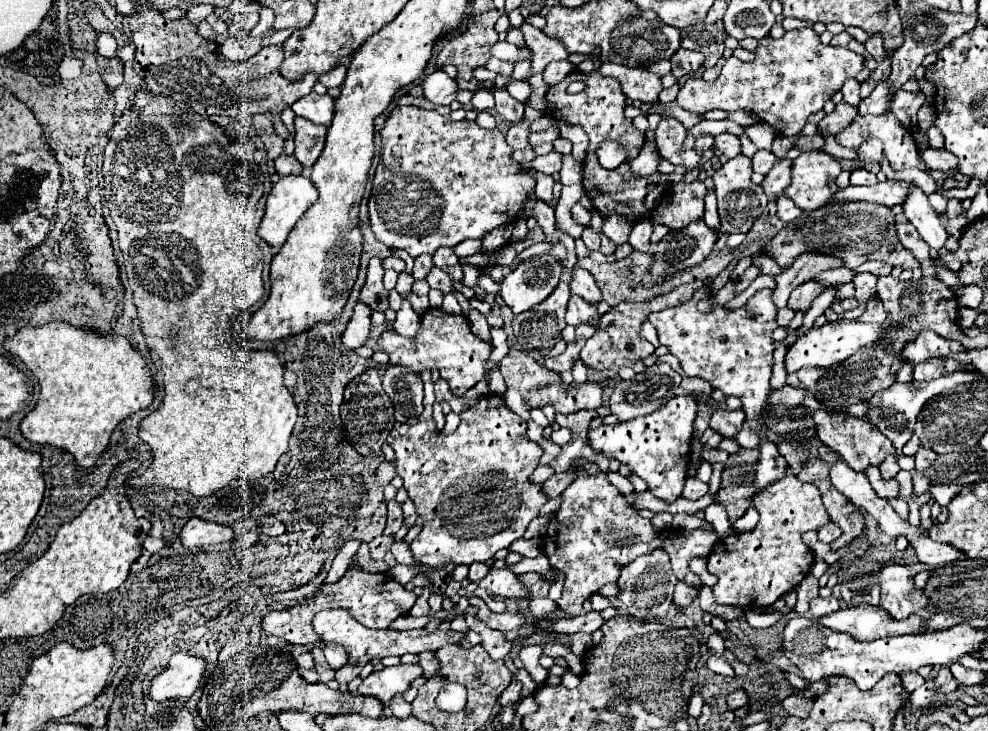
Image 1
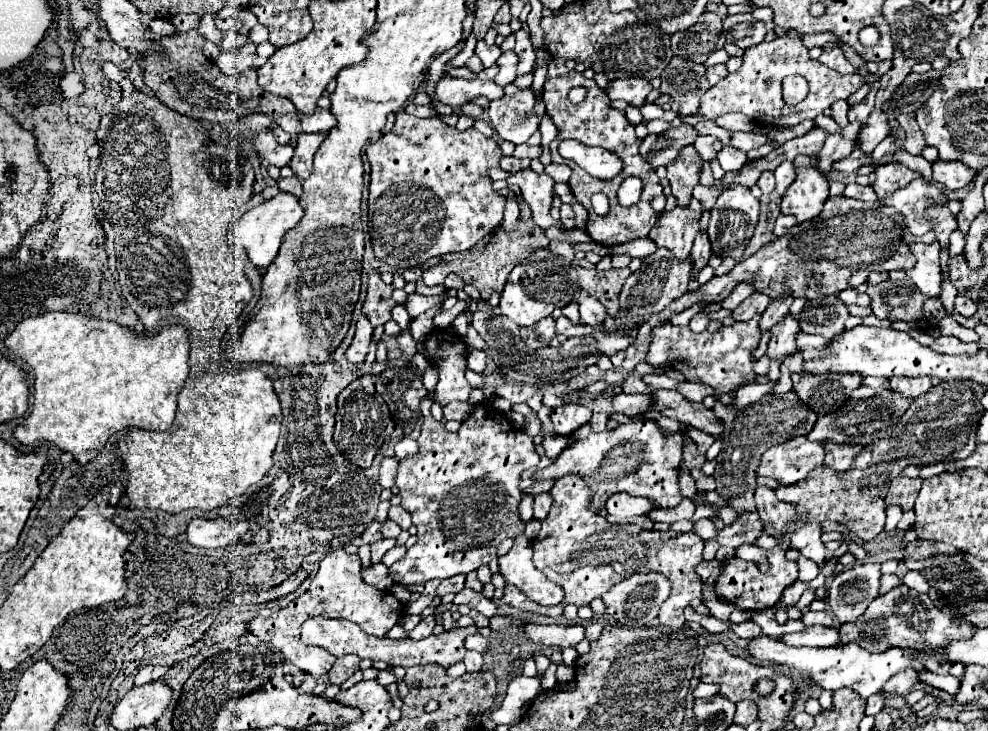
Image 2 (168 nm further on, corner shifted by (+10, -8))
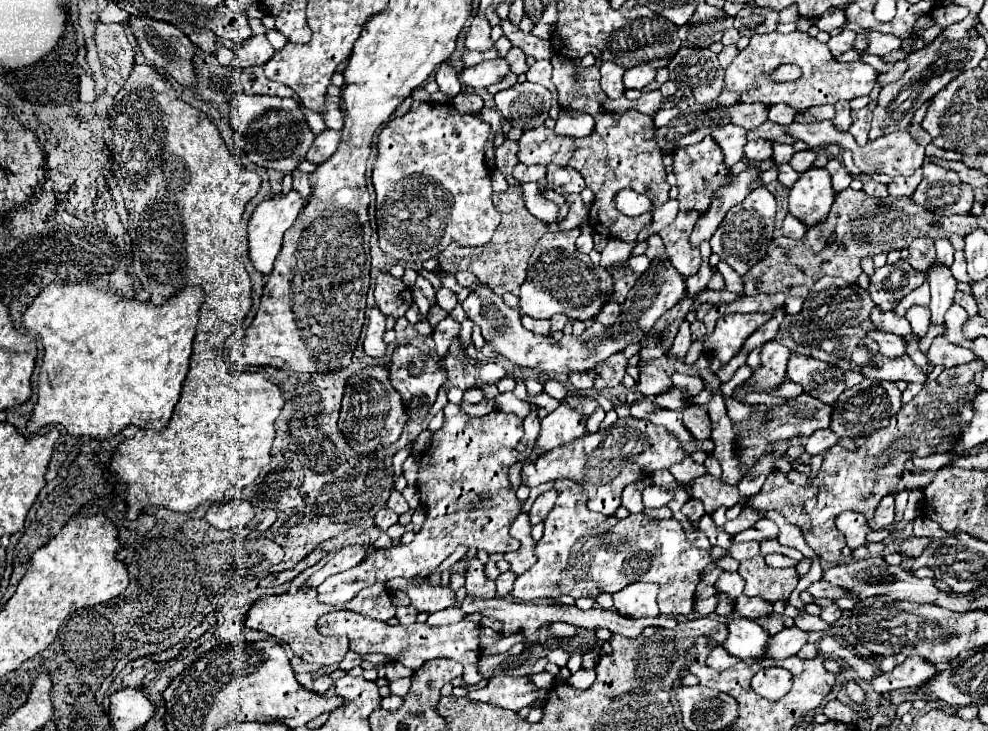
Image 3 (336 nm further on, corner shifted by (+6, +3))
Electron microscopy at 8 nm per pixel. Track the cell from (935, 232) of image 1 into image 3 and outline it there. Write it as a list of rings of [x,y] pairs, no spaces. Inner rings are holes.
[[[932,265],[926,271],[926,275],[928,275],[928,281],[930,281],[930,289],[932,289],[932,301],[928,305],[930,311],[932,311],[930,325],[944,325],[944,315],[952,305],[954,293],[958,291],[956,281],[954,281],[948,267]]]

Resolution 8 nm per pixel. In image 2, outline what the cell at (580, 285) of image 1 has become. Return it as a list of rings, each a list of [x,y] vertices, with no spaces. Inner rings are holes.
[[[584,296],[584,298],[578,302],[578,306],[580,306],[580,320],[582,320],[584,324],[600,326],[600,324],[604,322],[606,310],[604,310],[604,306],[602,306],[596,298]]]

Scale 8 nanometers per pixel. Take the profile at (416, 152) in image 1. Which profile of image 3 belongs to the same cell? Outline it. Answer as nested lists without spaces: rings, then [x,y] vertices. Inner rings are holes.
[[[418,103],[404,117],[384,125],[378,141],[378,157],[372,171],[376,191],[376,225],[380,249],[392,259],[416,263],[436,257],[450,243],[484,245],[500,225],[500,213],[492,205],[490,169],[484,161],[484,143],[490,125],[474,115],[456,111],[450,103]]]

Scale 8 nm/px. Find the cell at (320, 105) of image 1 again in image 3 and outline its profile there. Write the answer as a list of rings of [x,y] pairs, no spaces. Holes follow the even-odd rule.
[[[328,105],[328,111],[326,111],[322,117],[324,117],[328,129],[340,131],[340,129],[344,127],[344,113],[342,113],[342,109],[338,109],[338,107],[330,107],[330,105]]]

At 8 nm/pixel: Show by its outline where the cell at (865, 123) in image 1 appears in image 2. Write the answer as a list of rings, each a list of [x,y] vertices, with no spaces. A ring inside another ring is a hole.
[[[890,160],[876,168],[876,190],[874,192],[880,198],[884,198],[884,196],[890,196],[896,188],[906,186],[908,182],[912,182],[916,178],[922,178],[922,174],[906,168],[898,160]]]

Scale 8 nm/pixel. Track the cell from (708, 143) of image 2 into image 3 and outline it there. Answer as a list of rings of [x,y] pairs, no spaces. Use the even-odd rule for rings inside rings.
[[[724,125],[716,131],[712,131],[714,141],[722,147],[724,151],[724,163],[728,167],[736,165],[738,161],[744,159],[744,143],[746,143],[746,129],[738,125]]]

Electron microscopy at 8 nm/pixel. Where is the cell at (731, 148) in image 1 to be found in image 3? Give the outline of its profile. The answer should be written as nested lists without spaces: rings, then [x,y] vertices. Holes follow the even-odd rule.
[[[756,139],[746,143],[746,159],[748,161],[766,161],[772,159],[772,143],[768,139]]]

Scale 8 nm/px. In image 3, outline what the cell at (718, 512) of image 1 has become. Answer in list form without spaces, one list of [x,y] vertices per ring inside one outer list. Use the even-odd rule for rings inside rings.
[[[736,543],[728,549],[728,553],[736,559],[736,561],[746,561],[746,559],[754,559],[754,555],[758,555],[758,543]]]

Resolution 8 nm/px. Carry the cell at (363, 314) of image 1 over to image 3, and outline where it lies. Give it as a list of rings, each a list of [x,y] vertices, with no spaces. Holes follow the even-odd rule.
[[[378,307],[370,311],[368,317],[368,327],[366,327],[366,339],[364,339],[364,353],[370,357],[382,359],[386,355],[386,343],[384,343],[384,333],[386,333],[386,317]]]

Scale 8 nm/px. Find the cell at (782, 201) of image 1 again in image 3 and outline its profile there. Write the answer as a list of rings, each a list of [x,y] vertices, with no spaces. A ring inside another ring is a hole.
[[[786,215],[784,225],[782,225],[782,235],[792,237],[792,239],[802,239],[806,235],[806,231],[808,231],[808,227],[804,223],[794,219],[792,215]]]

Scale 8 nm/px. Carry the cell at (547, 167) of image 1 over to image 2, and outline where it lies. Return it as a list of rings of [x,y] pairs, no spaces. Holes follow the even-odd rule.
[[[526,168],[526,170],[520,170],[516,174],[510,174],[508,184],[514,184],[514,186],[520,188],[520,196],[532,208],[534,222],[542,230],[550,228],[550,226],[563,227],[561,222],[554,220],[548,214],[550,202],[552,202],[552,186],[554,186],[554,180],[546,172],[538,174],[532,168]]]

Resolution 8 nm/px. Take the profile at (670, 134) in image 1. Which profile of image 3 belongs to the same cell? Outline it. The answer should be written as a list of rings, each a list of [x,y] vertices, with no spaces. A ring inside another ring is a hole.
[[[706,137],[702,143],[676,149],[672,157],[674,157],[674,175],[678,179],[680,189],[678,195],[680,211],[704,213],[710,207],[716,189],[724,187],[724,183],[730,181],[730,169],[724,167],[724,153],[720,151],[720,147],[716,147],[716,141],[712,137]]]

